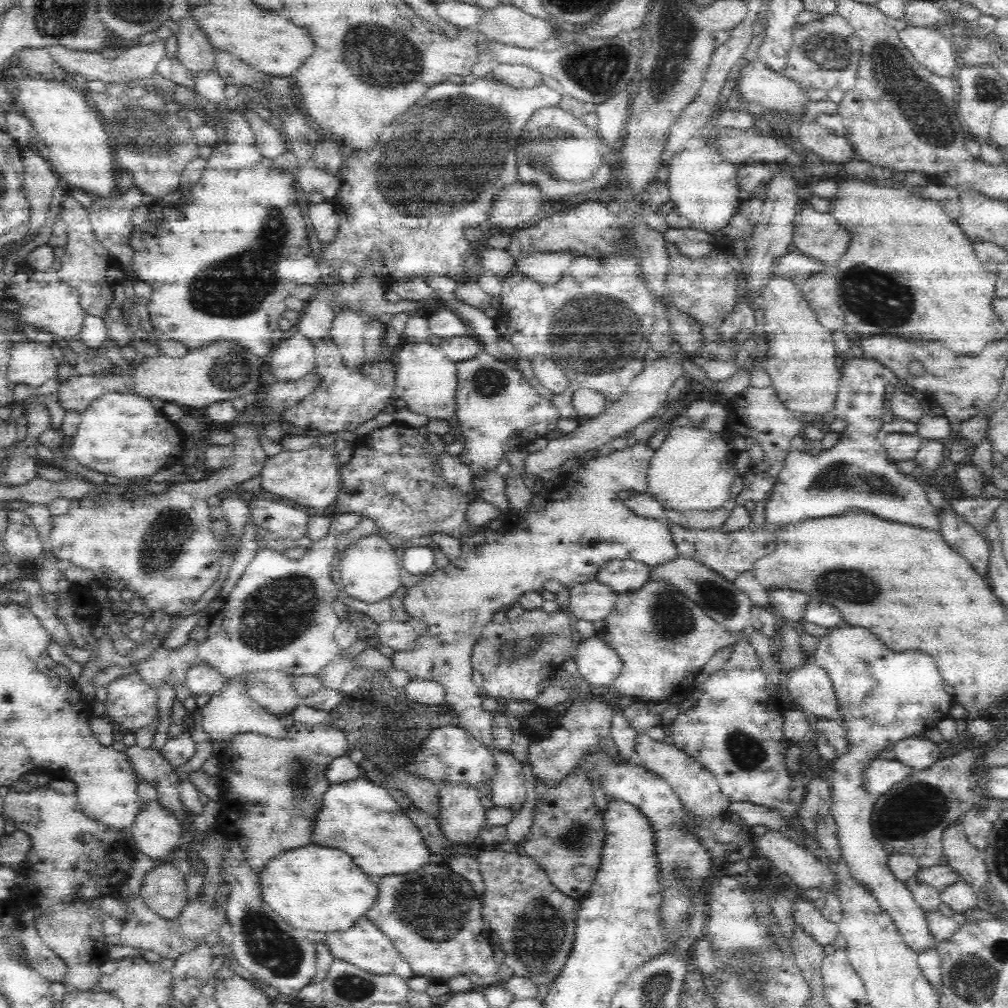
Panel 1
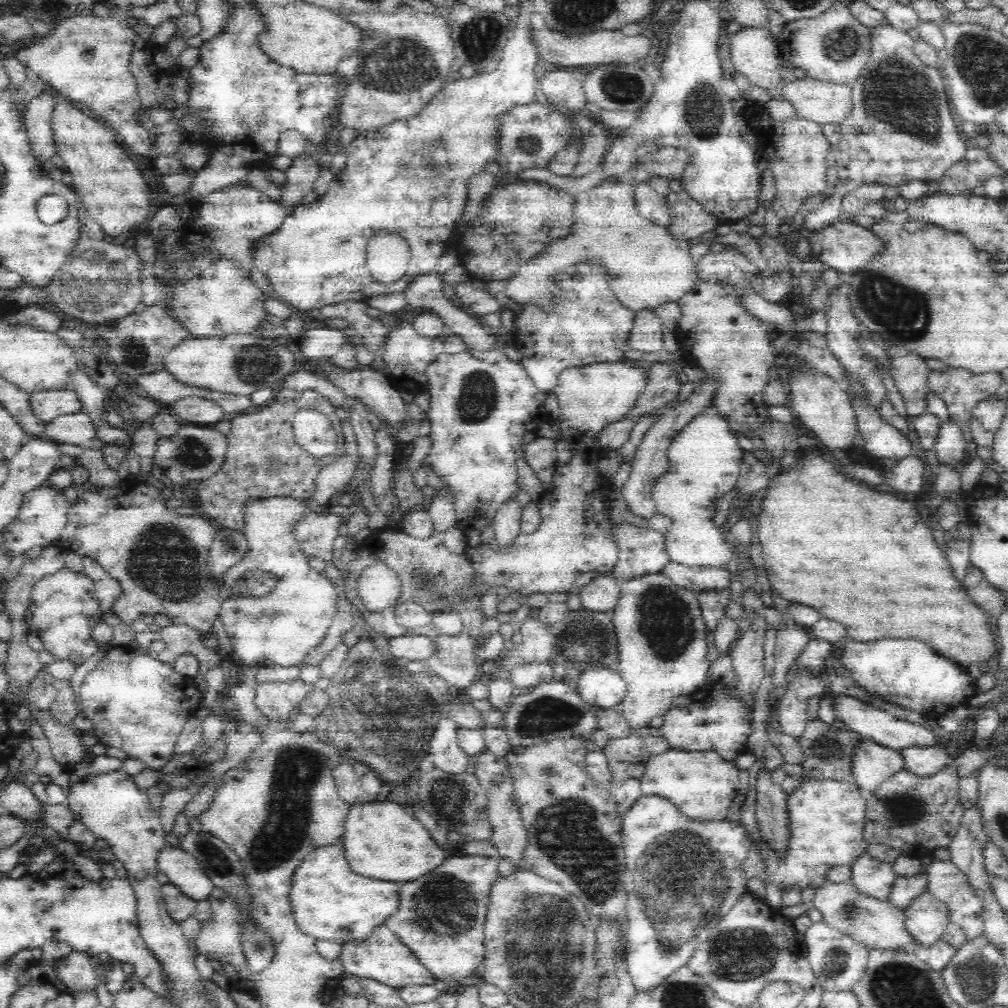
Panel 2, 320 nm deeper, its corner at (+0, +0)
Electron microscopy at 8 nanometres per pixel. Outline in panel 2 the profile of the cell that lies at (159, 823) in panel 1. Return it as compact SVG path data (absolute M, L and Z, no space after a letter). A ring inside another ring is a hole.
M164 845L156 855L156 862L157 872L164 872L170 884L196 902L208 899L215 888L196 858L181 846Z

